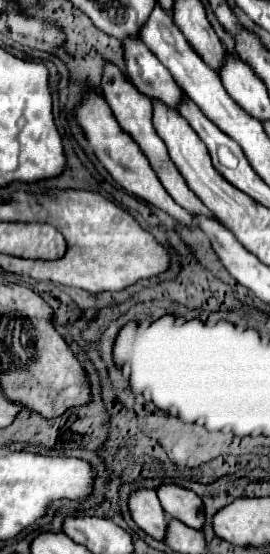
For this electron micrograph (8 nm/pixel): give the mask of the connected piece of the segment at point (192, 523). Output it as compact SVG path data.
M162 485L158 489L158 499L172 519L178 519L188 527L202 531L206 523L204 505L194 491L188 491L178 485Z

